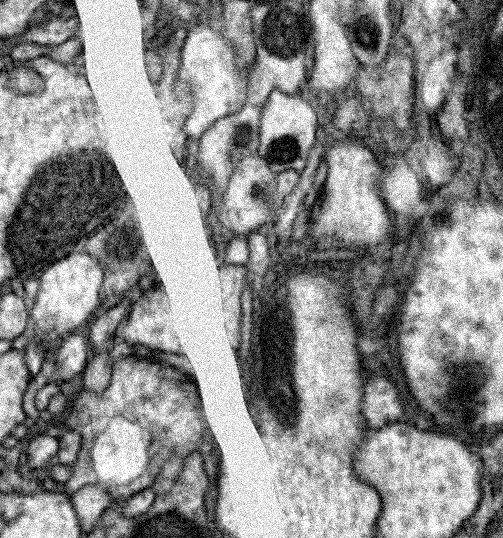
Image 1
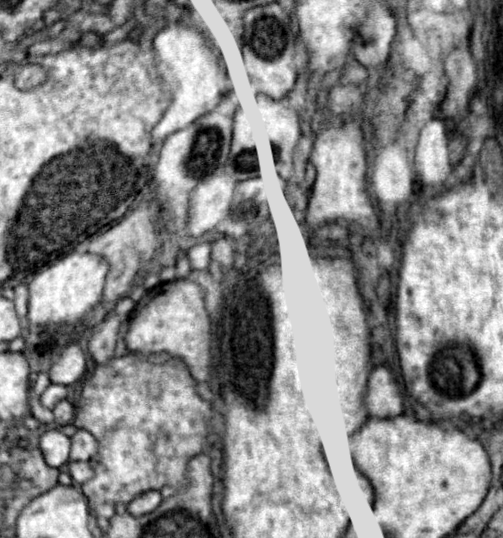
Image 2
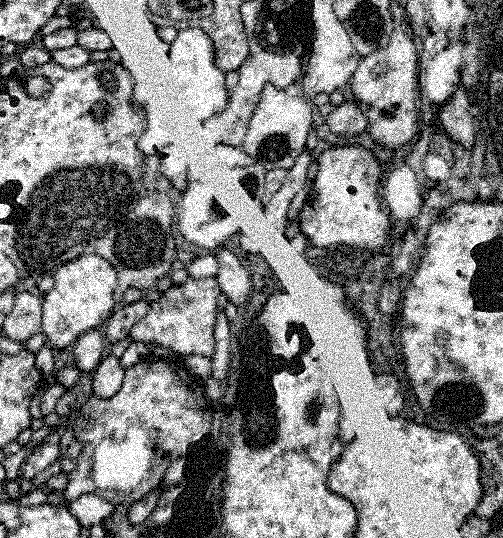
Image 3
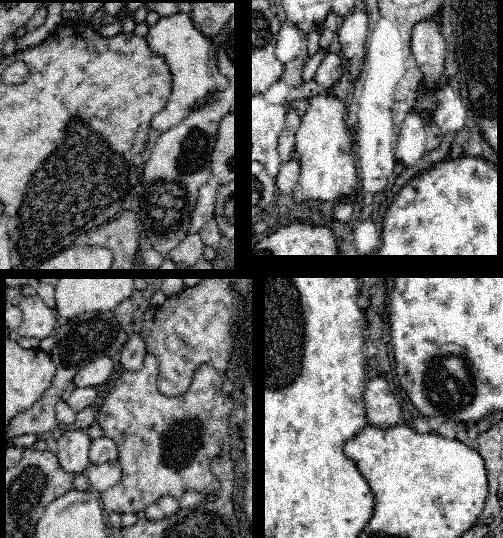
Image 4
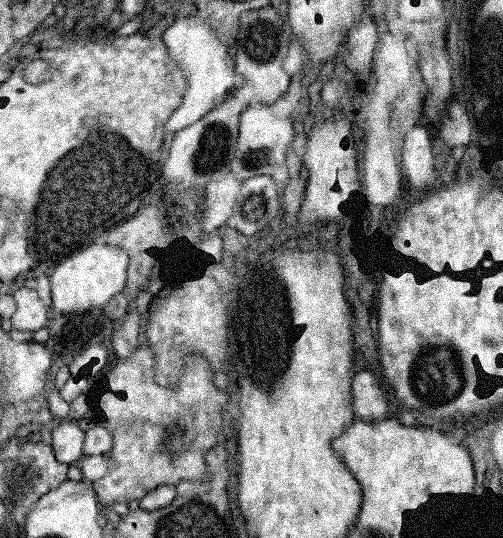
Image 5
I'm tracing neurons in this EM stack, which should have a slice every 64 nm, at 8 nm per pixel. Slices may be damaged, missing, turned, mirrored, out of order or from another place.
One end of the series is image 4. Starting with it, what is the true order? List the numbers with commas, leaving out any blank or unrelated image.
4, 5, 2, 1, 3

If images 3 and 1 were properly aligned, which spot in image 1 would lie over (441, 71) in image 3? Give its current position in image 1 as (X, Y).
(437, 78)

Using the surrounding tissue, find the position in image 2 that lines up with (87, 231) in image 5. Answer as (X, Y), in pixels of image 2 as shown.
(69, 238)

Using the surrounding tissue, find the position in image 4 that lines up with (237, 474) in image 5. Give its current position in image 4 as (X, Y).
(243, 483)

